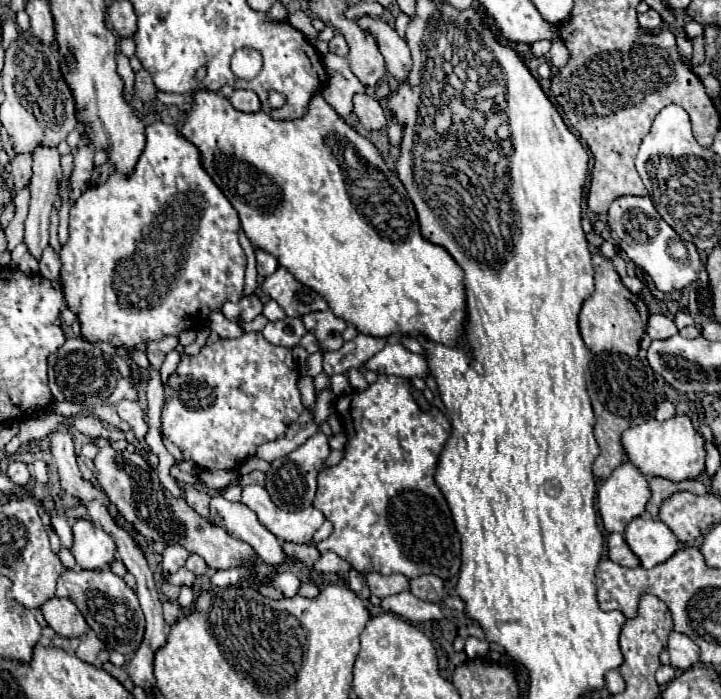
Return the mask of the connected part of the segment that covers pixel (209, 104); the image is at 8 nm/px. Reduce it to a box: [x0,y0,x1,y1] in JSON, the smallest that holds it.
[180,89,466,345]

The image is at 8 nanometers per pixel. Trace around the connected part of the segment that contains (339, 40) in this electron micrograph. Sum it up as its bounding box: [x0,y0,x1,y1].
[328,33,350,57]

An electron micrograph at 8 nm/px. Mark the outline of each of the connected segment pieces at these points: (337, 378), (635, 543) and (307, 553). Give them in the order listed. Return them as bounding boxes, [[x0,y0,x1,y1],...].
[[330,375,352,395],[624,517,680,569],[282,543,320,567]]

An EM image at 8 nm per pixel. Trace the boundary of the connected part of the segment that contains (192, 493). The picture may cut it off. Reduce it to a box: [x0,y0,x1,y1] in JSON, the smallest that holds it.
[186,487,212,521]

